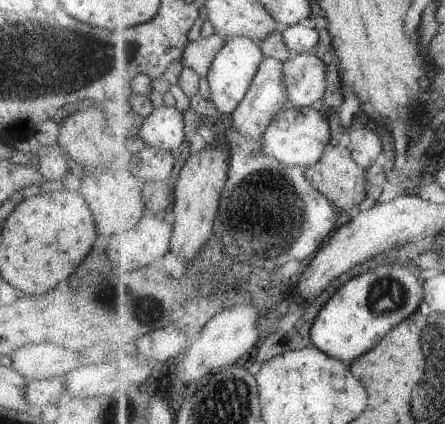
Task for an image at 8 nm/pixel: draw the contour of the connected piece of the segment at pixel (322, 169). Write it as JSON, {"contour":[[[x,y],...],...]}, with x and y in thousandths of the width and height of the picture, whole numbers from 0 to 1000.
{"contour":[[[753,344],[735,358],[715,389],[688,401],[685,410],[715,450],[721,450],[755,488],[769,495],[782,498],[796,486],[807,486],[811,476],[831,472],[829,406],[796,375],[787,347]]]}

